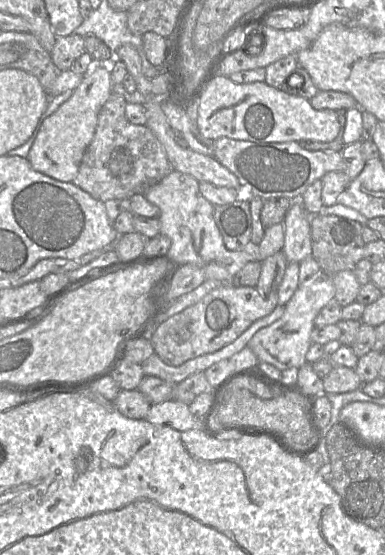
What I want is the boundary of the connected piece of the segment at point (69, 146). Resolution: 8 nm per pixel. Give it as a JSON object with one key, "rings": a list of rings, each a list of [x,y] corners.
{"rings":[[[95,64],[73,91],[71,98],[44,120],[27,157],[32,168],[53,179],[72,182],[79,171],[83,154],[94,137],[99,113],[111,94],[110,64]]]}

